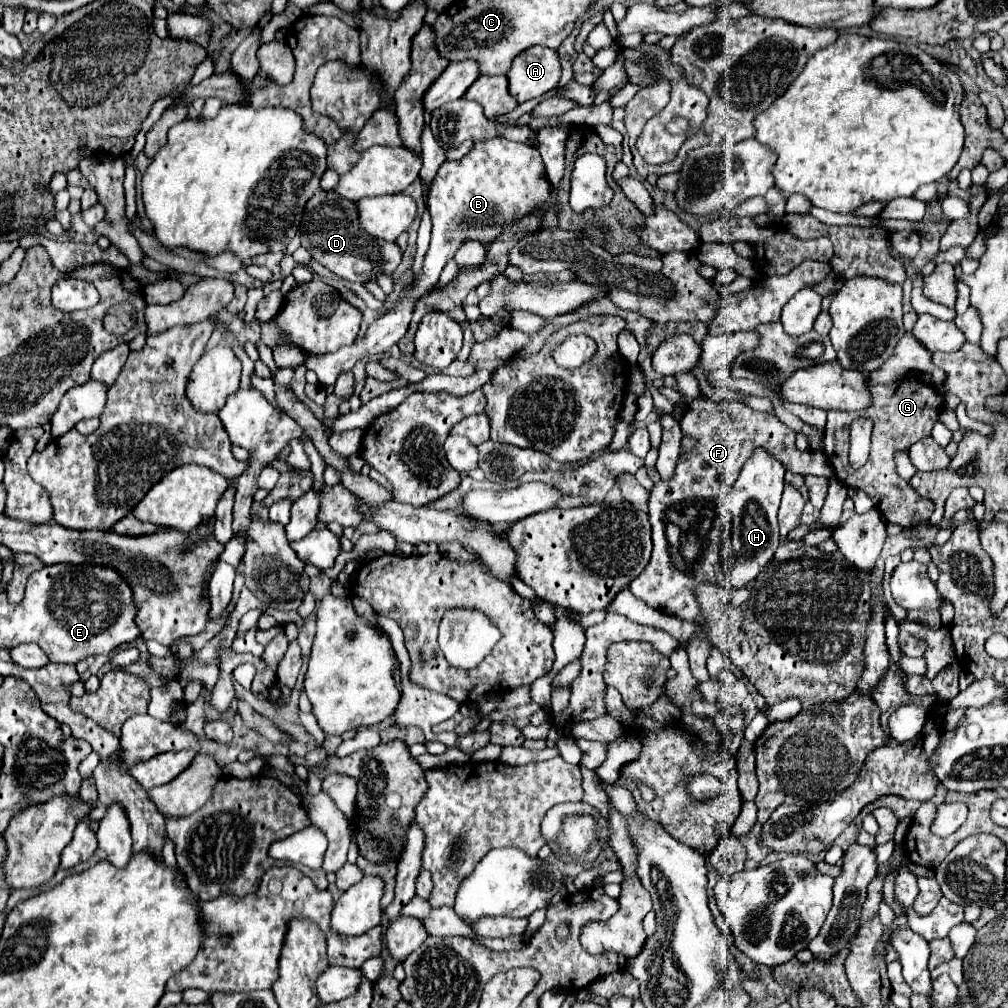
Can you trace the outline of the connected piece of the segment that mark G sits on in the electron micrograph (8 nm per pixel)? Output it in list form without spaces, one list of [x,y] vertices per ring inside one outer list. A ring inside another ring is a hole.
[[[904,378],[892,384],[874,384],[870,388],[874,404],[868,410],[860,412],[842,412],[842,410],[832,410],[828,412],[828,424],[824,430],[824,454],[830,460],[836,478],[846,484],[848,488],[860,488],[864,490],[880,514],[884,514],[886,522],[900,524],[908,532],[910,528],[922,524],[930,516],[930,504],[926,498],[916,494],[916,490],[898,476],[896,464],[894,464],[894,454],[898,450],[910,448],[914,442],[922,440],[924,436],[930,434],[932,424],[938,420],[938,410],[942,408],[944,400],[942,396],[928,384],[924,384],[920,378]],[[857,416],[870,418],[874,422],[874,432],[872,432],[872,450],[870,458],[862,468],[852,468],[848,462],[849,449],[849,425]],[[916,512],[916,520],[914,520]]]

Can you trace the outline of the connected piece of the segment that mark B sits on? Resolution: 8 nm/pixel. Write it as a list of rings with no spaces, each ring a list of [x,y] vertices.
[[[496,136],[484,142],[474,142],[472,150],[454,162],[444,162],[434,178],[432,190],[428,194],[428,206],[432,216],[432,240],[430,248],[424,256],[424,266],[412,282],[402,288],[398,302],[388,312],[380,314],[366,330],[360,342],[354,346],[344,346],[338,352],[322,354],[322,356],[306,356],[306,368],[316,372],[322,386],[330,386],[336,382],[340,372],[352,370],[352,366],[372,354],[388,352],[398,340],[406,334],[414,306],[418,298],[432,292],[438,284],[442,268],[448,260],[454,258],[458,246],[464,240],[480,240],[482,244],[492,242],[502,234],[502,228],[516,218],[532,212],[540,204],[548,200],[548,180],[544,178],[544,162],[540,152],[532,146],[510,142],[504,136]]]

